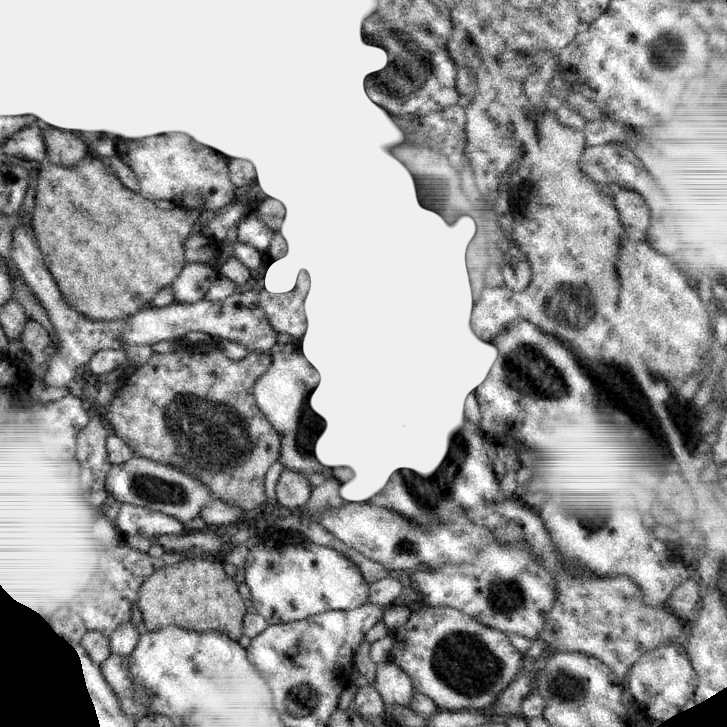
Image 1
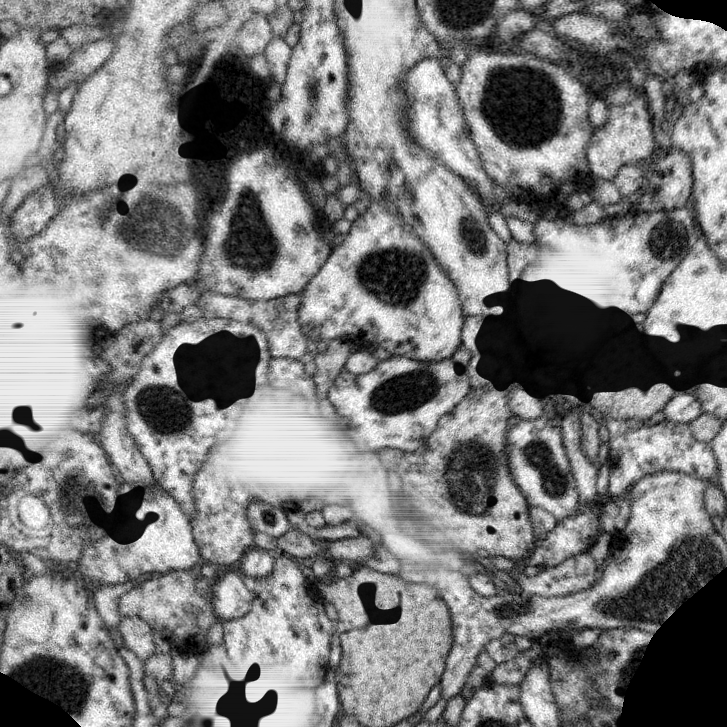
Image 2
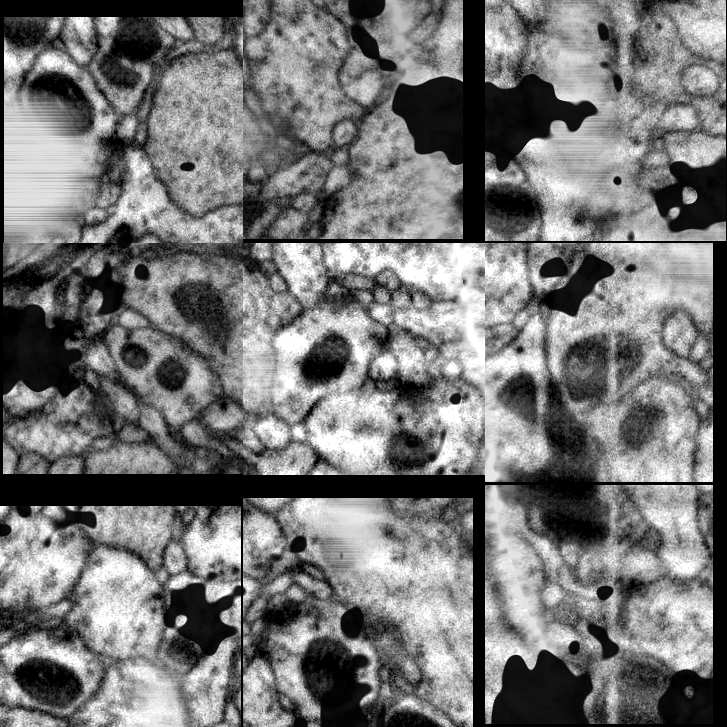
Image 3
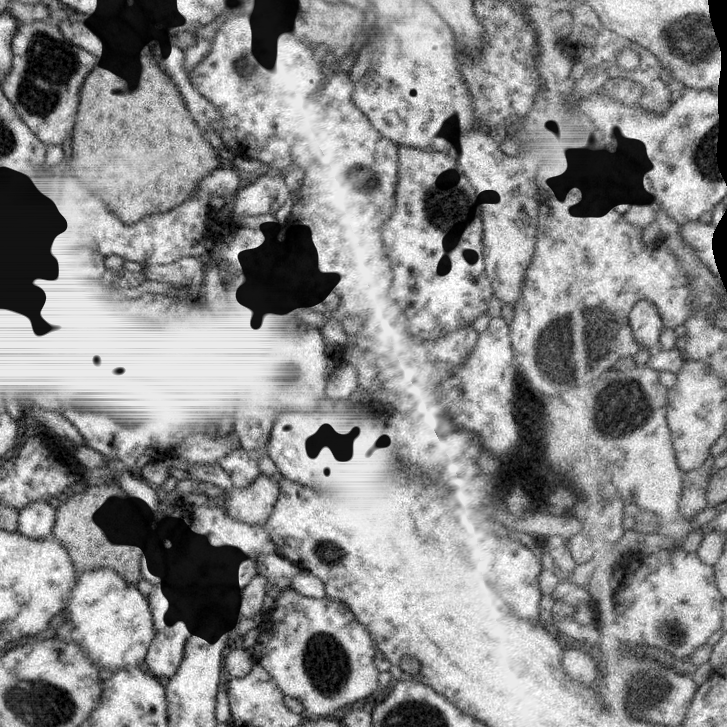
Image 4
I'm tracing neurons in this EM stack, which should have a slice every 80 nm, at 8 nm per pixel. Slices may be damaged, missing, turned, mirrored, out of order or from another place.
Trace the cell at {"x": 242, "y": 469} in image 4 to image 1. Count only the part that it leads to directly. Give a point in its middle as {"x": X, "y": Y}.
{"x": 293, "y": 489}

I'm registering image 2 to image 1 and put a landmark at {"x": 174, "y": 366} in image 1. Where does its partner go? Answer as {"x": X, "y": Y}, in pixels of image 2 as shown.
{"x": 440, "y": 525}

